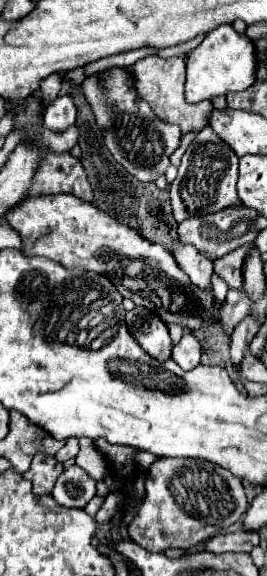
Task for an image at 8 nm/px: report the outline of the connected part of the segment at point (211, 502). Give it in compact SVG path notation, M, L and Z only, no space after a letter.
M160 459L150 467L148 479L146 479L146 495L144 503L136 515L136 519L130 523L128 533L130 537L144 549L152 553L160 553L168 547L180 547L190 549L198 543L204 543L208 537L222 531L226 525L236 523L248 507L246 493L242 487L242 481L234 477L230 471L220 469L218 465L212 465L210 461L192 461L192 459Z

